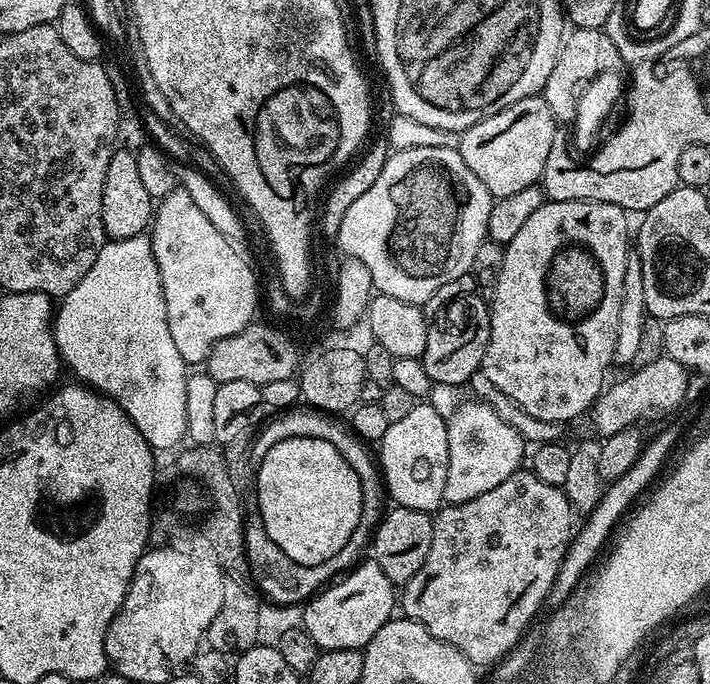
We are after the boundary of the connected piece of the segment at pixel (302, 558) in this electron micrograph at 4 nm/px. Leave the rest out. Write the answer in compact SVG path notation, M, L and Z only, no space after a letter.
M299 436L274 446L258 460L255 494L256 512L264 523L266 534L287 557L304 566L317 566L338 554L338 550L350 542L350 534L354 534L362 514L362 486L358 474L350 470L350 462L346 462L344 455L322 438Z

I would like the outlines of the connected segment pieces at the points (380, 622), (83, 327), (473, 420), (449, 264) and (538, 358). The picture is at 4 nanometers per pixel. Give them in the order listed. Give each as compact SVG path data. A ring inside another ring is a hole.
M361 562L347 574L327 585L303 605L302 627L310 634L317 649L363 649L382 630L387 620L393 619L392 607L398 604L398 592L390 578L375 562Z
M151 235L135 236L134 238L124 238L122 240L108 240L98 254L94 266L86 270L86 278L74 290L70 290L59 301L54 312L54 331L56 334L56 345L60 351L61 361L65 365L72 367L72 372L77 381L83 382L87 387L95 389L96 392L106 395L111 400L115 400L119 408L128 413L128 417L138 426L138 430L146 438L146 442L154 450L160 448L172 448L181 439L187 437L186 430L186 382L190 375L189 365L185 364L182 354L178 354L178 346L174 346L174 338L170 334L170 322L166 312L166 298L162 288L162 274L158 272L158 262L154 258Z
M479 398L457 403L448 422L448 465L446 466L446 490L444 504L461 504L494 490L513 474L521 471L526 460L526 442L498 416L489 404Z
M418 146L417 149L393 151L382 166L378 180L347 210L338 244L344 256L358 258L370 270L379 295L422 306L434 290L471 273L474 254L488 235L493 199L457 149Z
M548 200L518 230L518 235L506 245L502 258L502 274L498 274L496 290L490 300L492 309L492 325L490 326L490 342L486 346L482 375L506 398L510 398L526 414L534 414L534 418L542 418L546 422L563 425L564 420L576 420L587 413L600 398L606 387L604 375L608 367L614 364L614 346L618 342L618 309L622 306L622 277L626 275L626 262L630 251L630 232L628 236L628 220L624 209L613 204L599 204L589 200L571 200L558 202Z

